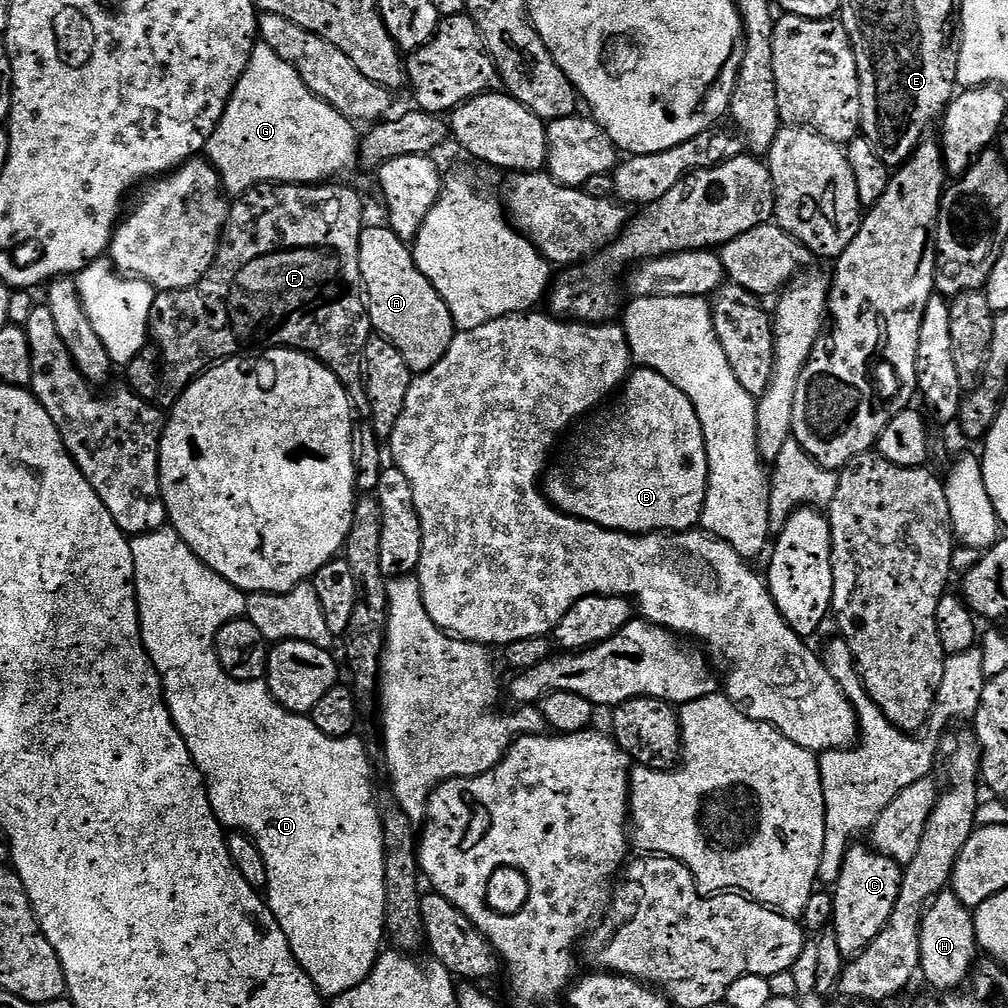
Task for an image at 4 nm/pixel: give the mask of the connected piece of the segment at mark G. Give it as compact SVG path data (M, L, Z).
M260 42L255 45L253 52L250 54L249 64L242 74L242 78L236 83L236 89L232 92L232 96L228 99L228 105L224 111L224 117L220 120L220 125L217 126L215 134L210 138L206 149L207 159L216 167L220 173L220 181L224 183L225 193L239 194L248 192L255 188L257 184L314 184L317 182L327 181L329 178L336 178L339 172L344 172L353 163L358 160L358 132L354 129L353 121L347 120L342 114L338 114L338 110L334 110L334 106L330 106L322 98L315 96L308 89L306 82L302 82L302 78L296 73L296 68L290 66L290 62L286 62L282 58L278 58L278 54L274 54L274 50L270 50L270 46L266 46Z

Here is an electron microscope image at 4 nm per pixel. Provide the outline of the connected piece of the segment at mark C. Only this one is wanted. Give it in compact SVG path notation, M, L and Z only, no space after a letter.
M849 847L840 876L834 885L834 914L831 927L836 930L838 946L845 958L851 958L870 946L874 938L886 926L890 914L894 910L894 902L898 902L898 890L902 875L901 865L888 856L881 856L871 847Z

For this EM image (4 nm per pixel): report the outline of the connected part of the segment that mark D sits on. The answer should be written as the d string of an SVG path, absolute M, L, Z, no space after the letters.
M170 526L147 532L141 536L133 536L130 540L134 554L134 578L136 579L136 605L140 607L140 637L156 672L160 675L160 685L164 687L164 700L176 723L176 729L182 734L190 754L194 758L196 768L204 776L204 786L208 789L210 806L225 829L243 832L262 850L262 858L266 858L266 874L268 887L266 899L268 909L274 914L278 926L282 926L282 934L286 934L286 942L290 942L290 950L294 958L302 966L302 970L314 982L321 996L335 998L346 990L354 990L358 982L362 982L369 974L376 960L380 957L382 945L386 940L384 919L386 918L386 882L384 881L384 827L380 821L381 809L372 801L372 768L368 765L368 752L353 734L342 738L330 738L322 734L314 726L307 715L299 712L287 712L276 703L267 683L255 680L235 680L222 670L216 653L216 635L226 622L243 617L246 612L246 596L226 578L222 578L210 566L206 566L182 542L182 538Z

